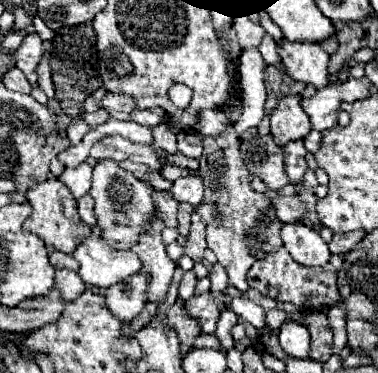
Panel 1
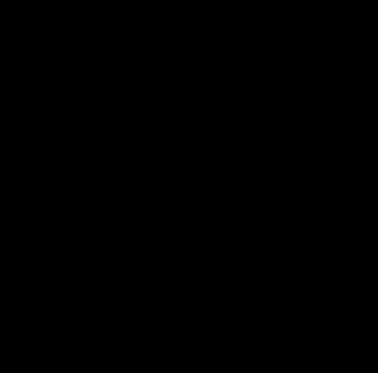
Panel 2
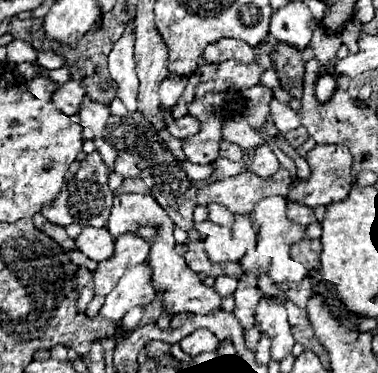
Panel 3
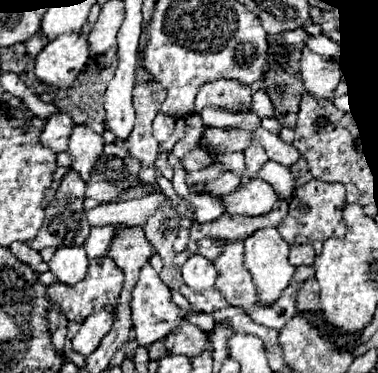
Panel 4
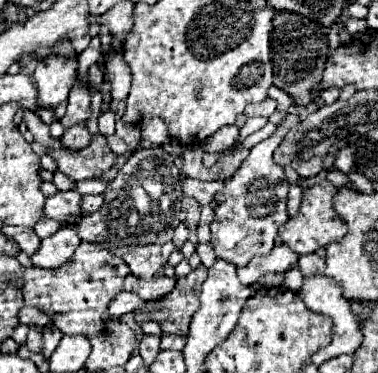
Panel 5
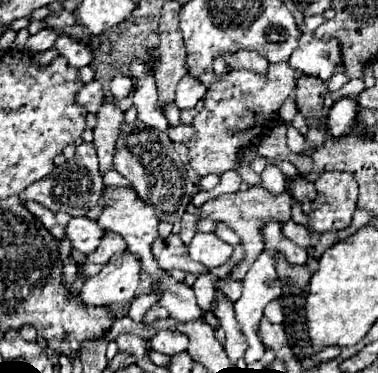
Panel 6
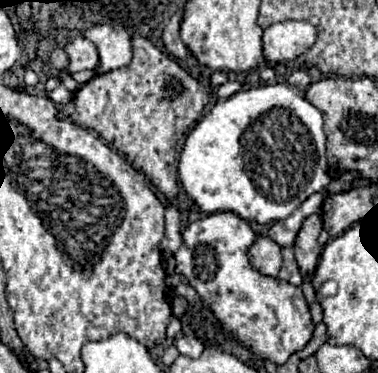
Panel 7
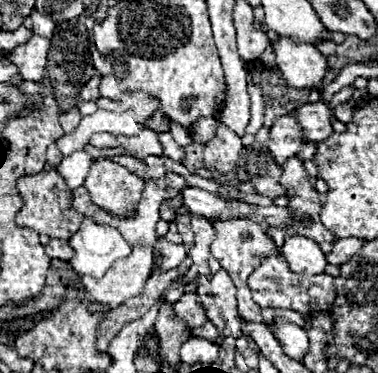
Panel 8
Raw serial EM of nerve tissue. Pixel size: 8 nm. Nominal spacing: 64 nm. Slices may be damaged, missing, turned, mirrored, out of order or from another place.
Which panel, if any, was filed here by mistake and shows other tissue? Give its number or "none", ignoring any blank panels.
7

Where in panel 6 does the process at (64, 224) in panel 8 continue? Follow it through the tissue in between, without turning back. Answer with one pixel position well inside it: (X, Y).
(336, 206)

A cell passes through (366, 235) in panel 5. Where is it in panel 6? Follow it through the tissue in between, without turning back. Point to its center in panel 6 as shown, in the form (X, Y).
(346, 296)

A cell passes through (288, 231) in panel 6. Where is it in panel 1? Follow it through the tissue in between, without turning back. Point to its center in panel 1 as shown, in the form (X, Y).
(57, 260)

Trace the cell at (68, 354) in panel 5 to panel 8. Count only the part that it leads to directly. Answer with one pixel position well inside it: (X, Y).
(293, 340)

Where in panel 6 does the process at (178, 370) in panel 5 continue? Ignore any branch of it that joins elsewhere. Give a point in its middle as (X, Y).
(166, 342)

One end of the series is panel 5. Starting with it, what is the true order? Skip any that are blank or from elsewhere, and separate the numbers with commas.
5, 1, 8, 4, 3, 6

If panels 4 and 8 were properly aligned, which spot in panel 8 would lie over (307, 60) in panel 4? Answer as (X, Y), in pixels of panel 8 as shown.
(40, 51)

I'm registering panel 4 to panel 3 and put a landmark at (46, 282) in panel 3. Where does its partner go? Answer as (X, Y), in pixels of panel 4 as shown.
(27, 306)

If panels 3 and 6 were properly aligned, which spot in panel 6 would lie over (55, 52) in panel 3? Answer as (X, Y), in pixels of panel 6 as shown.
(74, 47)

